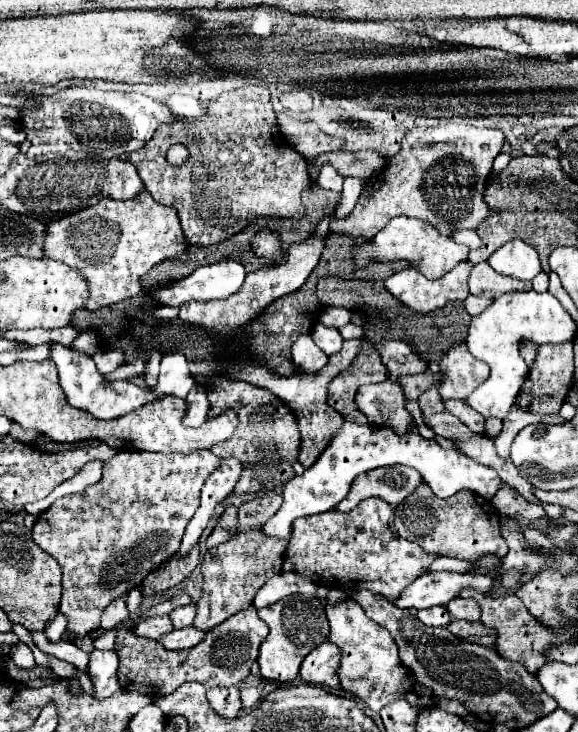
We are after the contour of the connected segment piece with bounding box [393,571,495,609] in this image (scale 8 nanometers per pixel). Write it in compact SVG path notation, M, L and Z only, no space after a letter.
M423 573L393 601L401 609L427 609L431 605L445 605L453 597L459 597L463 589L475 589L487 593L495 581L491 577L473 577L467 573Z

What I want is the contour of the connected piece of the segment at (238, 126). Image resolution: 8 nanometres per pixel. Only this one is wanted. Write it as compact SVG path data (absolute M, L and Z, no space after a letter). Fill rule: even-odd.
M249 77L239 89L221 93L217 99L207 101L205 107L209 113L201 121L189 119L189 123L179 121L175 125L159 125L157 131L163 131L163 135L155 133L143 149L129 153L129 161L137 167L145 189L155 197L155 201L161 203L161 199L173 199L175 209L179 209L179 219L187 241L191 245L215 245L263 217L303 217L305 209L301 205L301 191L311 183L307 161L289 143L283 143L285 137L279 131L265 79ZM173 143L183 143L191 151L191 159L181 167L175 167L165 159L165 153Z

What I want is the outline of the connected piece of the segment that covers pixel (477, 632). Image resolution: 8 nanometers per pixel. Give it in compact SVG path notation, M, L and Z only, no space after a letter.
M451 621L447 625L451 629L451 633L459 635L463 641L469 641L469 643L477 643L477 645L487 645L487 647L493 647L495 645L495 629L489 629L485 627L481 621Z

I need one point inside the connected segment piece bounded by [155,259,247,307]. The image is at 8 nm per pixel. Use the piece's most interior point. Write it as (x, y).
(219, 280)

